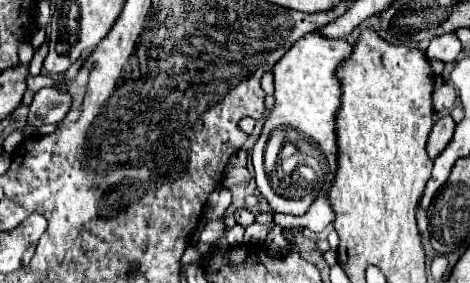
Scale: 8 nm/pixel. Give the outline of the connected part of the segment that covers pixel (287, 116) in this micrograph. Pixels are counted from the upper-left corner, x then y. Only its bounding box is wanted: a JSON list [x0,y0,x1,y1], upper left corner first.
[251,32,351,214]

